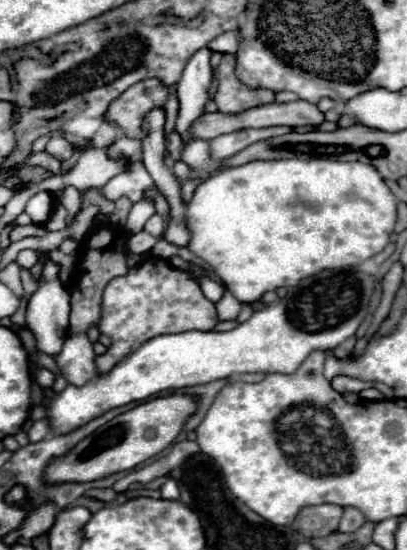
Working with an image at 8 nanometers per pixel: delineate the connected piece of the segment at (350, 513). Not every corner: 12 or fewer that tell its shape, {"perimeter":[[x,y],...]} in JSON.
{"perimeter":[[346,506],[338,532],[356,532],[366,518],[358,508]]}

